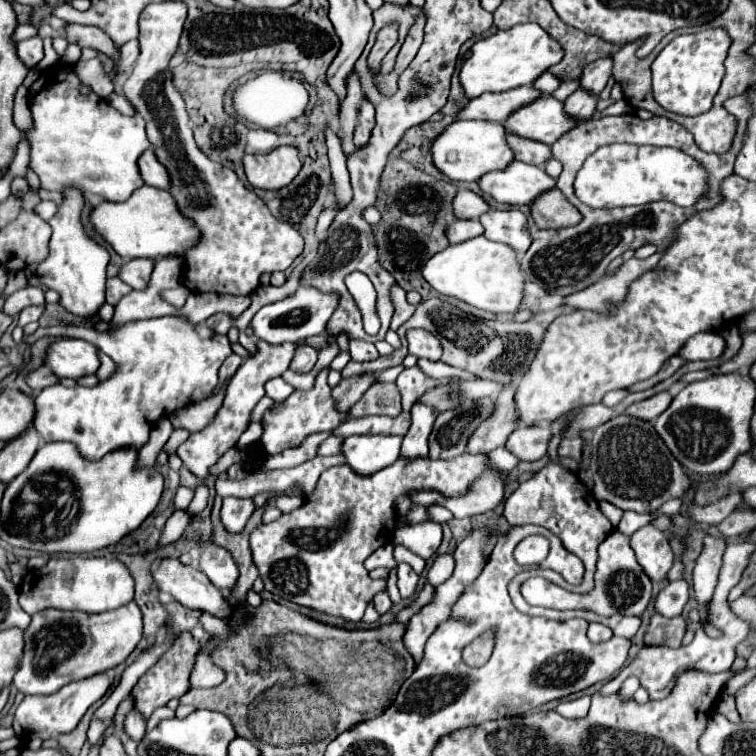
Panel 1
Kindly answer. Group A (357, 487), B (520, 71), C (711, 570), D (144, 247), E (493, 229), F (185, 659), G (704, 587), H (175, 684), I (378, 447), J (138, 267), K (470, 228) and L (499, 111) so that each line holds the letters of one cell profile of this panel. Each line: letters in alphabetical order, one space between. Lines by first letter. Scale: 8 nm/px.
A
B
C G
D
E
F H
I
J
K
L

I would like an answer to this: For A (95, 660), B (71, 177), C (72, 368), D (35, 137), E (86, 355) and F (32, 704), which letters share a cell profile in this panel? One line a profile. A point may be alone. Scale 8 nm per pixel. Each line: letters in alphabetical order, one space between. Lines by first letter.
A
B D
C E
F

